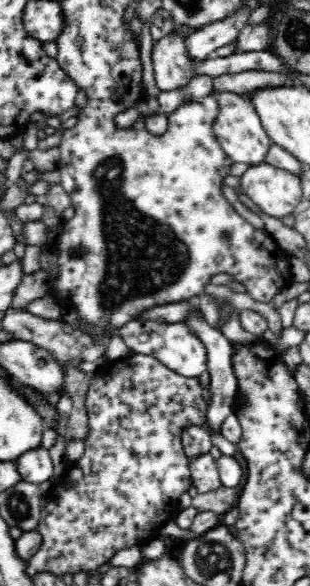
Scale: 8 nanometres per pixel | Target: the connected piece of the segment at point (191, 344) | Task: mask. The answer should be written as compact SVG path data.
M135 318L120 326L114 334L120 336L132 352L155 357L161 364L185 378L198 378L206 370L207 349L184 322L155 322Z

